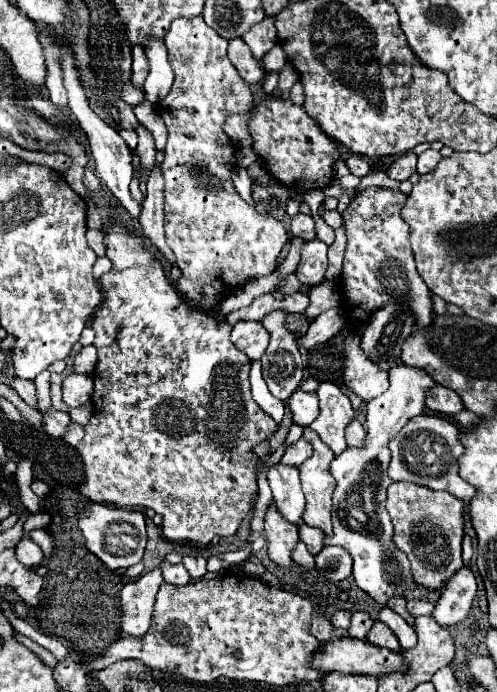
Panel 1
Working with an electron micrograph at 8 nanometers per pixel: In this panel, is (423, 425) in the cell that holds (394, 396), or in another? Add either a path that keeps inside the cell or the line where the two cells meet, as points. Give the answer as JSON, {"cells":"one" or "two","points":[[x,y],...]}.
{"cells":"two","points":[[394,482],[388,474],[389,463],[392,459],[388,442],[395,438],[395,435],[398,435],[399,431],[413,417],[426,413]]}

